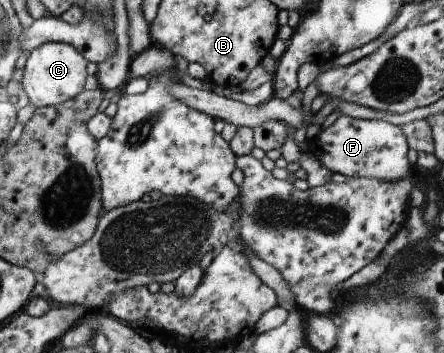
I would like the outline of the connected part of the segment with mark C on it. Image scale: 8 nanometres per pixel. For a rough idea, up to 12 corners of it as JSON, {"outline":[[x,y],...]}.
{"outline":[[72,45],[36,47],[22,87],[36,109],[84,90],[85,56]]}

